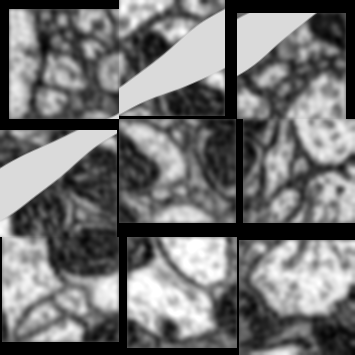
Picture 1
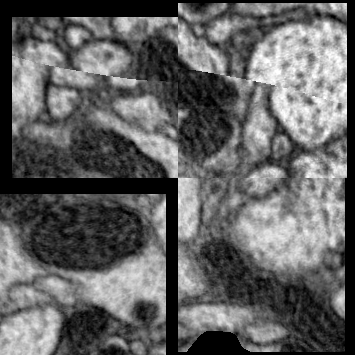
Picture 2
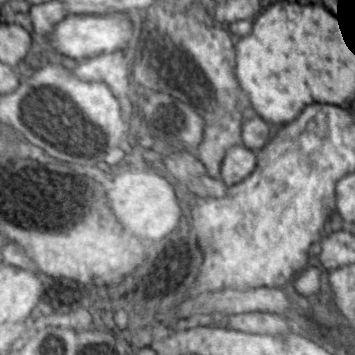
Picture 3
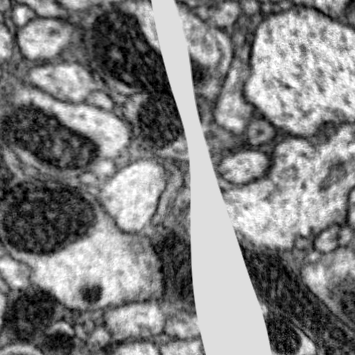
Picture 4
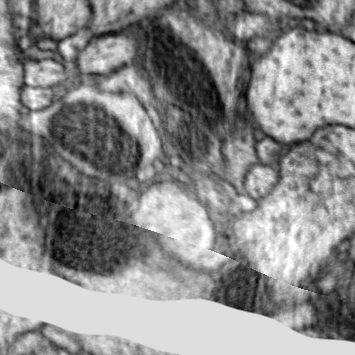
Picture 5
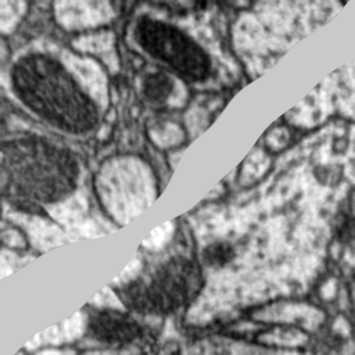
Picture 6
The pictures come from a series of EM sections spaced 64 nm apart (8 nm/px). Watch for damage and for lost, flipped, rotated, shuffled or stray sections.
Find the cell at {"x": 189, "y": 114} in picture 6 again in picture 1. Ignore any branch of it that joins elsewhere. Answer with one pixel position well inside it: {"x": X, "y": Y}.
{"x": 277, "y": 164}

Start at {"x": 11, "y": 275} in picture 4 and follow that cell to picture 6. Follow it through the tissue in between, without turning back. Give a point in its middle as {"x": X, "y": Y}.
{"x": 11, "y": 238}

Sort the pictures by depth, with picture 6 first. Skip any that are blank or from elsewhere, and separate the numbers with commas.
6, 3, 5, 1, 2, 4

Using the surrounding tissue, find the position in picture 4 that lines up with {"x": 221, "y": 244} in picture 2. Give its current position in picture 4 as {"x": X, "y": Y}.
{"x": 170, "y": 233}

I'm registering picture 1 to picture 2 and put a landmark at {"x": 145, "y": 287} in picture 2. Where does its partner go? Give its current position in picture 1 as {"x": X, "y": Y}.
{"x": 169, "y": 304}

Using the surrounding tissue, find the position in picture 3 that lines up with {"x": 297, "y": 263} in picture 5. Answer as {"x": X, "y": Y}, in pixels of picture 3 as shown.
{"x": 267, "y": 260}

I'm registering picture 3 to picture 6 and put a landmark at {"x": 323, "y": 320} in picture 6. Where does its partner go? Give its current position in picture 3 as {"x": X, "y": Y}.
{"x": 305, "y": 309}

